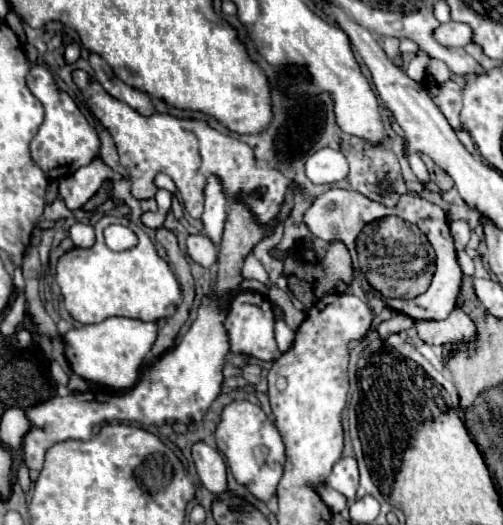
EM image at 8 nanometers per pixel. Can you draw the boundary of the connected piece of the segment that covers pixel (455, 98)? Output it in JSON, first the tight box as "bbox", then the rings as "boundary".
{"bbox":[424,75,462,131],"boundary":[[[432,75],[426,77],[424,85],[426,85],[426,91],[432,97],[432,101],[440,107],[440,111],[448,119],[450,127],[454,131],[462,129],[462,123],[458,119],[458,113],[462,109],[462,93],[460,93],[460,87],[452,79],[448,79],[446,83],[440,83],[438,85],[438,81]]]}

